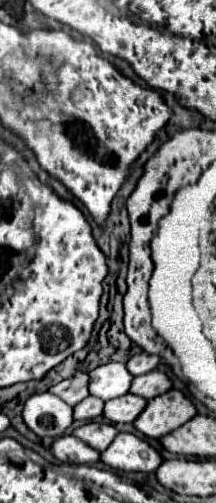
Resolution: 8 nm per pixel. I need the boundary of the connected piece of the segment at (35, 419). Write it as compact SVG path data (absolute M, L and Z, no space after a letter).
M51 392L33 394L23 408L25 424L41 438L59 438L73 424L73 406Z

